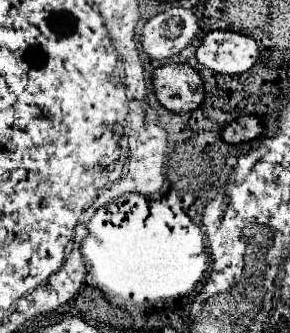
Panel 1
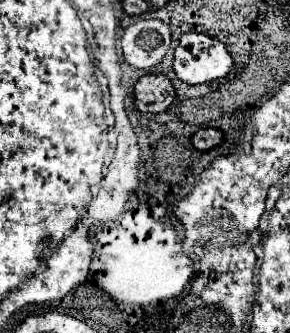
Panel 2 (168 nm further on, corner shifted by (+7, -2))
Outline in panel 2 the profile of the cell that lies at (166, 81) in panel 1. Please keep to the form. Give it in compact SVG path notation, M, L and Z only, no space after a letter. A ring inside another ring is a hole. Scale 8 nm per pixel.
M146 74L136 82L134 96L136 96L136 108L140 112L162 114L172 106L176 98L176 90L168 76Z

